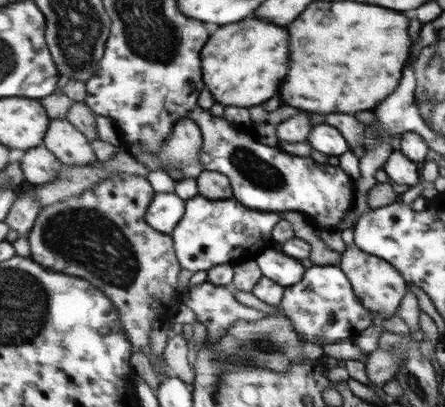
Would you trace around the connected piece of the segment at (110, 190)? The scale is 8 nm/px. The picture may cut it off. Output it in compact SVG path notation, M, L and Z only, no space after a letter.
M114 174L92 186L79 196L42 209L31 233L27 236L30 257L49 270L81 276L99 287L113 302L122 319L133 352L152 354L151 331L156 320L171 318L183 303L177 291L179 274L183 270L174 247L174 239L151 228L146 220L147 210L155 199L156 191L148 177L134 174Z

